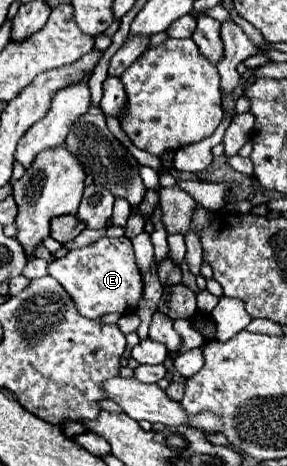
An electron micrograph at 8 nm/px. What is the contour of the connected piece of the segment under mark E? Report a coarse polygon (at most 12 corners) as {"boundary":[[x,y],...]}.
{"boundary":[[127,237],[49,263],[87,319],[135,311],[143,273]]}

